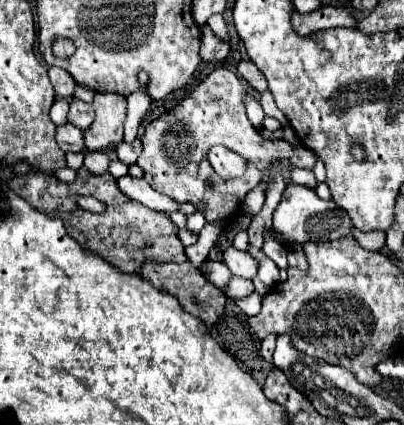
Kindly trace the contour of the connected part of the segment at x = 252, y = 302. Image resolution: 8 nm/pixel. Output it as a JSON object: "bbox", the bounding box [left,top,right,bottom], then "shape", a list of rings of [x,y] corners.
{"bbox":[234,291,262,315],"shape":[[[254,291],[248,299],[244,297],[244,299],[234,299],[234,303],[246,313],[246,315],[256,315],[258,311],[260,311],[260,301],[262,301],[262,297],[260,297],[260,293],[258,291]]]}

